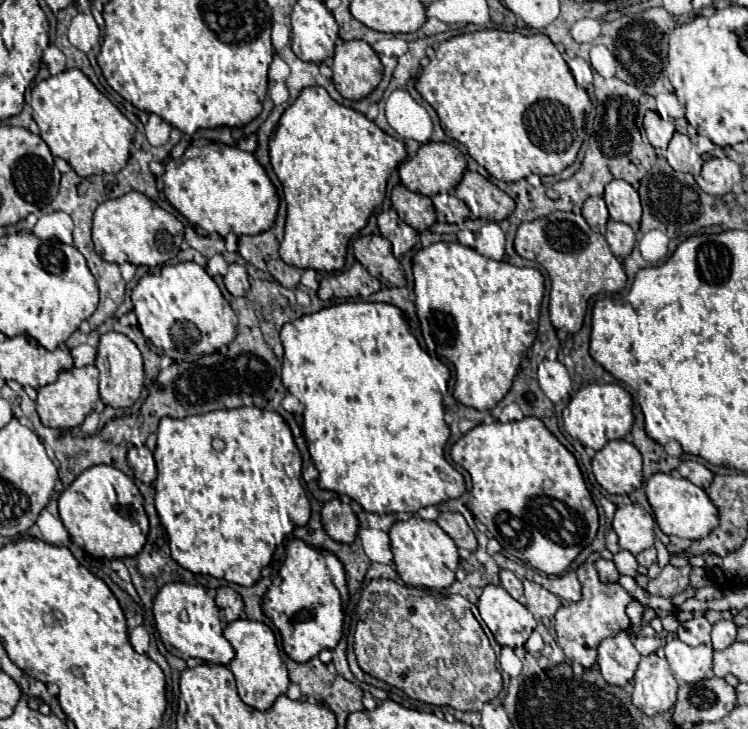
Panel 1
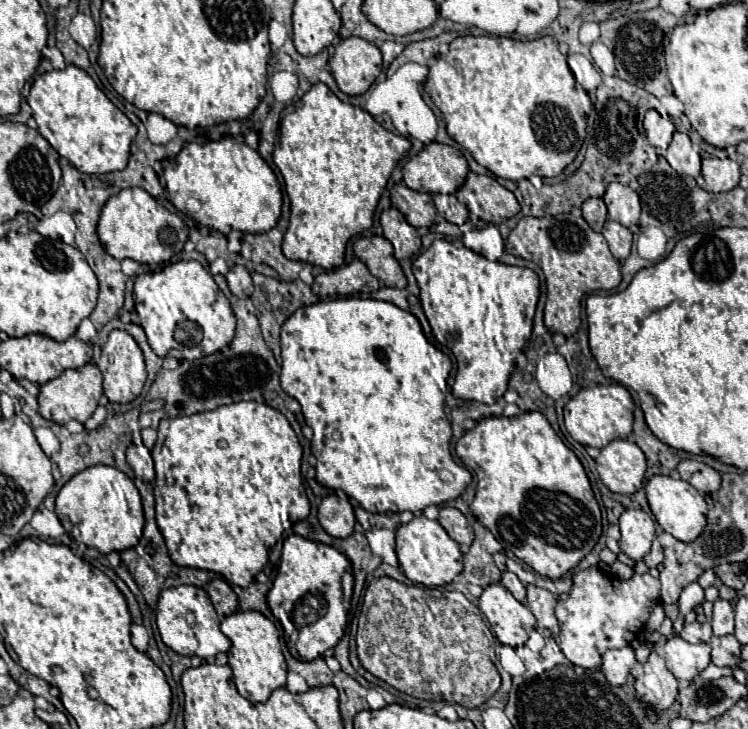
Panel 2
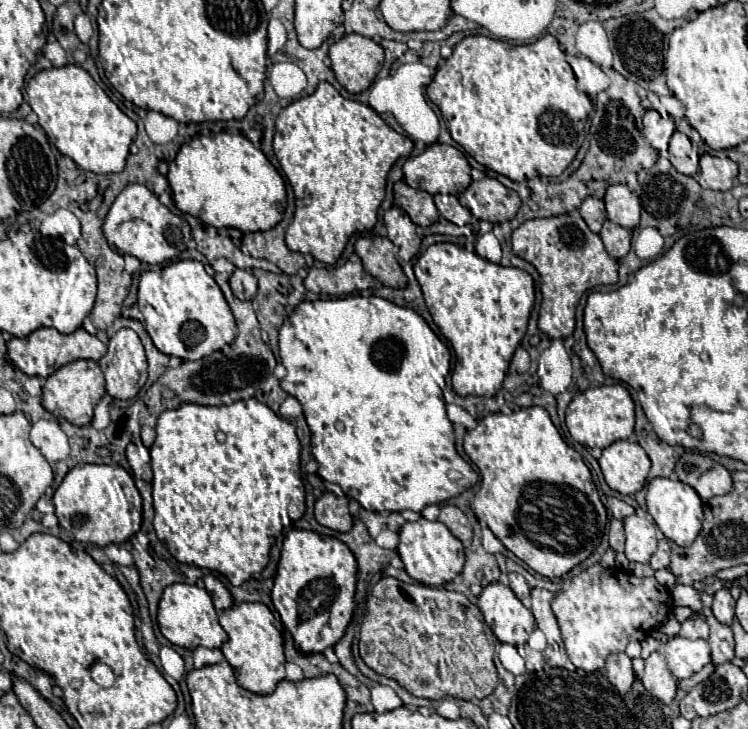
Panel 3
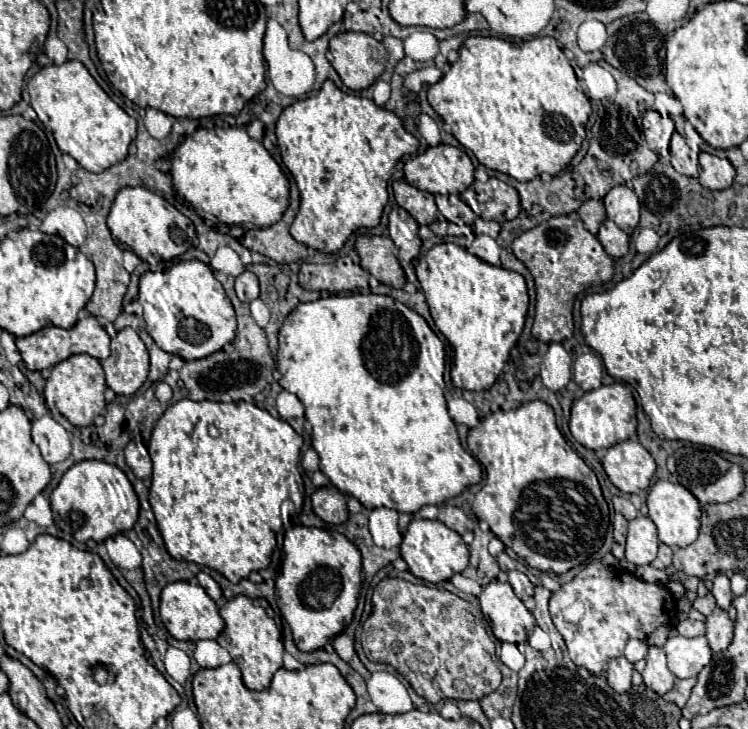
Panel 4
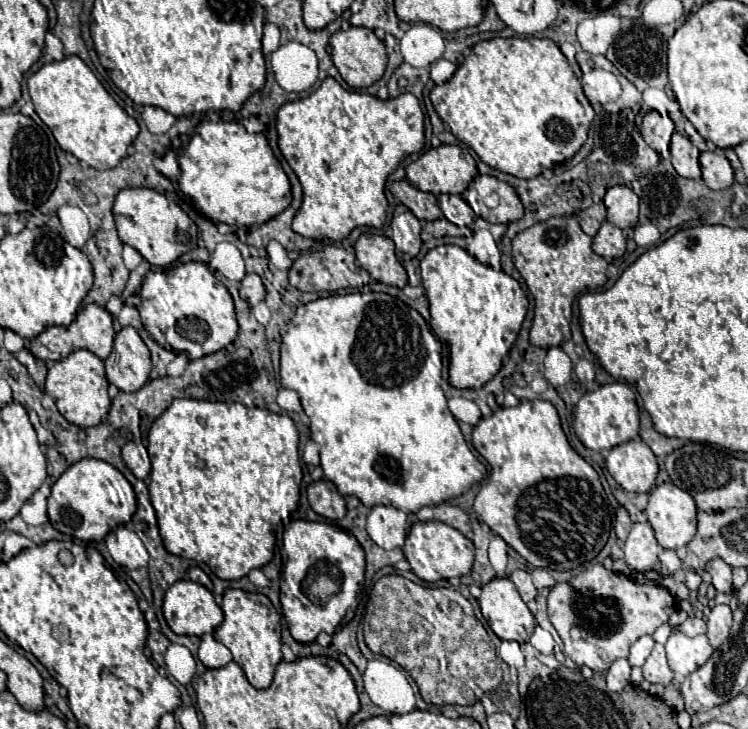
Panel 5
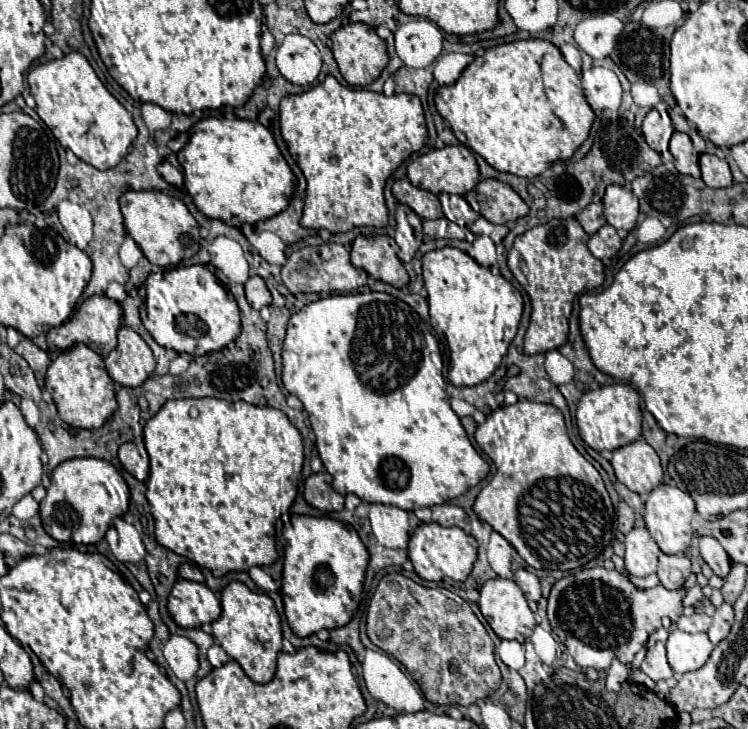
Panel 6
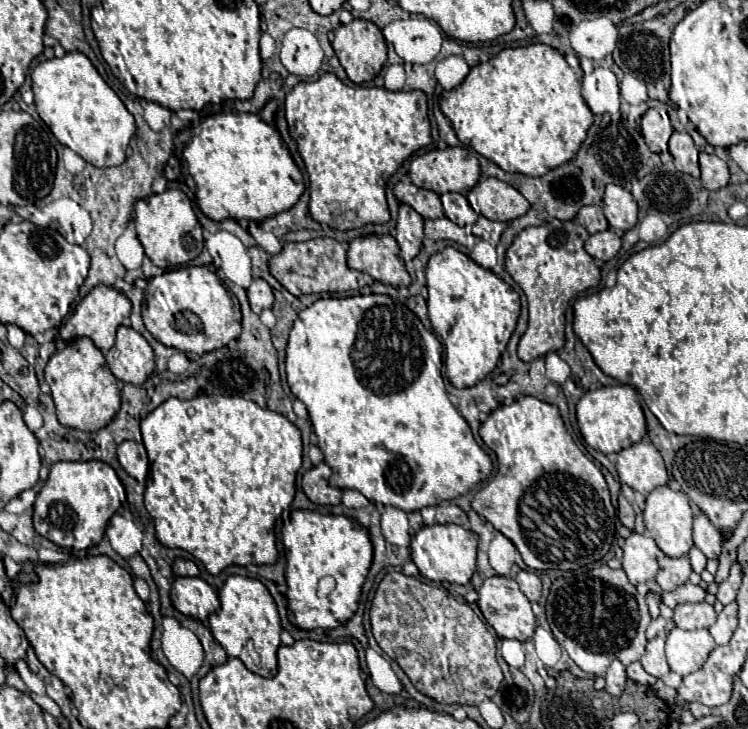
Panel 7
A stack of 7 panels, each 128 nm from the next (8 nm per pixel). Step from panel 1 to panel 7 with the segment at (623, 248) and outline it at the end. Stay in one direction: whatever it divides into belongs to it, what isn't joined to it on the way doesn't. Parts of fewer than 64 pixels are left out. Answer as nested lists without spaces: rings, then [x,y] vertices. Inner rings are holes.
[[[608,228],[608,230],[604,230],[604,232],[592,234],[592,236],[586,240],[584,248],[586,248],[586,252],[588,252],[592,258],[606,262],[606,260],[610,260],[610,258],[614,258],[614,256],[618,254],[620,244],[622,244],[620,236],[618,236],[614,230]]]

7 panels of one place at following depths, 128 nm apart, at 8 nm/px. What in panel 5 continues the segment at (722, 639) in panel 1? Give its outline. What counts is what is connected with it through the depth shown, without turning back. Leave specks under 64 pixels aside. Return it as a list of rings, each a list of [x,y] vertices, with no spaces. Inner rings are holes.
[[[720,556],[712,558],[708,568],[706,568],[710,574],[712,574],[712,586],[718,590],[718,592],[730,592],[732,588],[732,568],[720,560]]]

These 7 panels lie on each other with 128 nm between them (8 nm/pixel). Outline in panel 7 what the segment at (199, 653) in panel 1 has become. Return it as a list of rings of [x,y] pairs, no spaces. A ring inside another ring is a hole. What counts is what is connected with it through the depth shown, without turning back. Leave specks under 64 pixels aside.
[[[176,578],[172,584],[172,604],[190,618],[208,620],[212,612],[220,608],[220,600],[216,590],[204,582],[202,578]]]

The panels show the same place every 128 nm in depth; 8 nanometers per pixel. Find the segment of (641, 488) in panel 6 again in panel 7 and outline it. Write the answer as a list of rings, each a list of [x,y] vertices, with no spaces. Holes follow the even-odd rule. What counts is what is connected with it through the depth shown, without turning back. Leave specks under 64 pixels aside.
[[[638,442],[618,454],[616,470],[622,482],[640,494],[668,484],[668,472],[660,452],[650,442]]]

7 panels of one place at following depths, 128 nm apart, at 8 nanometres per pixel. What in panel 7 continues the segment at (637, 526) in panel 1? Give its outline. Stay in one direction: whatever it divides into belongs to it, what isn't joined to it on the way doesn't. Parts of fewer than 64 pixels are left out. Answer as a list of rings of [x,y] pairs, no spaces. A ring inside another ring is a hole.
[[[632,532],[624,542],[622,568],[632,586],[654,580],[658,572],[658,546],[648,534]]]

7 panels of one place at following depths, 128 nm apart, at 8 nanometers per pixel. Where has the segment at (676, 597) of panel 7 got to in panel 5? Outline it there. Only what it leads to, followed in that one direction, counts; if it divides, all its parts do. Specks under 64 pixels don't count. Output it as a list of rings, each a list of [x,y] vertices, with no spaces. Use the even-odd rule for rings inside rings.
[[[594,564],[592,568],[582,570],[578,576],[572,576],[568,582],[556,584],[548,594],[548,616],[564,642],[566,656],[570,656],[576,666],[588,666],[594,672],[606,672],[616,658],[626,658],[630,646],[640,636],[654,634],[660,624],[668,622],[670,610],[676,610],[676,600],[668,590],[660,586],[638,584],[624,574],[606,570],[602,564]]]

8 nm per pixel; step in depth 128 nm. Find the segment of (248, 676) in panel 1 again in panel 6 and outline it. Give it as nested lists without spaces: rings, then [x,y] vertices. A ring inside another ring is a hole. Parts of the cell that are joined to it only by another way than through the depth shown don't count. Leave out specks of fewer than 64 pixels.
[[[230,582],[222,590],[222,614],[212,622],[214,640],[226,650],[226,654],[236,660],[242,670],[260,684],[266,684],[274,678],[276,656],[282,650],[282,630],[280,616],[276,612],[274,600],[264,592],[252,592],[242,582]]]

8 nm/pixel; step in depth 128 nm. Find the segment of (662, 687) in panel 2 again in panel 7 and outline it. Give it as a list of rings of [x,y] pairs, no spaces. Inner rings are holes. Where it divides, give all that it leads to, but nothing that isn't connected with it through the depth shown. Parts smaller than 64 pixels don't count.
[[[656,636],[654,640],[648,642],[644,656],[640,658],[640,664],[644,666],[644,670],[656,678],[662,678],[664,674],[670,672],[666,656],[664,656],[664,638]]]

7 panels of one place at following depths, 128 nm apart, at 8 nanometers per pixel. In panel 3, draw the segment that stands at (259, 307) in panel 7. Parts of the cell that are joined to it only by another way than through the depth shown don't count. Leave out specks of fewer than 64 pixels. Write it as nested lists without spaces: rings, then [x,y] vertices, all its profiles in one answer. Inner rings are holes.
[[[236,268],[232,278],[230,278],[230,286],[232,286],[232,292],[240,300],[252,300],[258,292],[258,280],[254,278],[254,274],[250,270]]]

